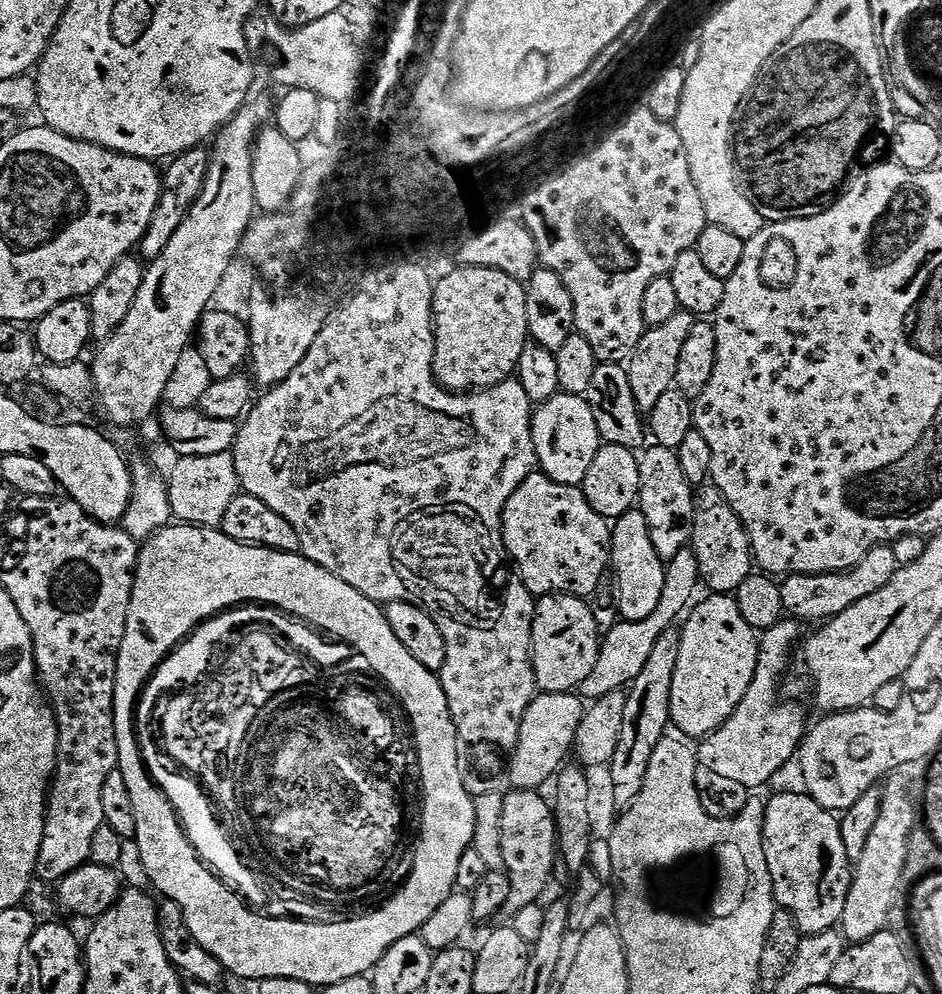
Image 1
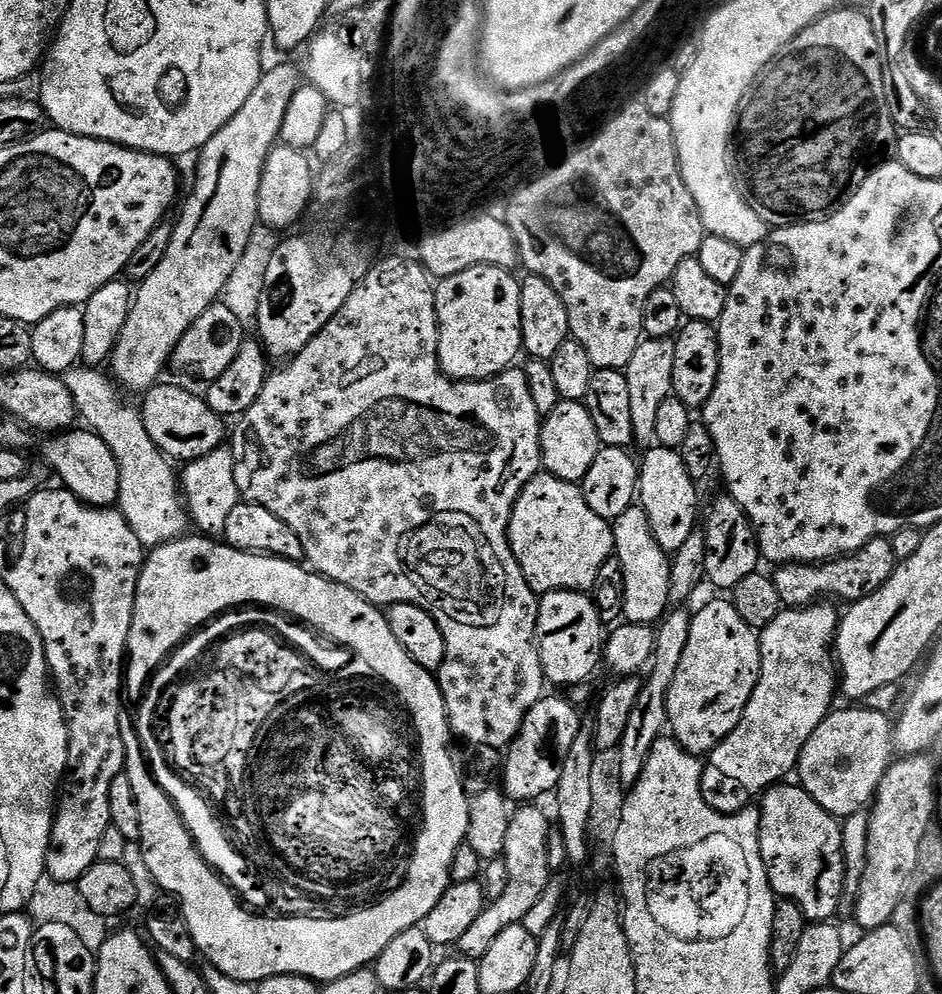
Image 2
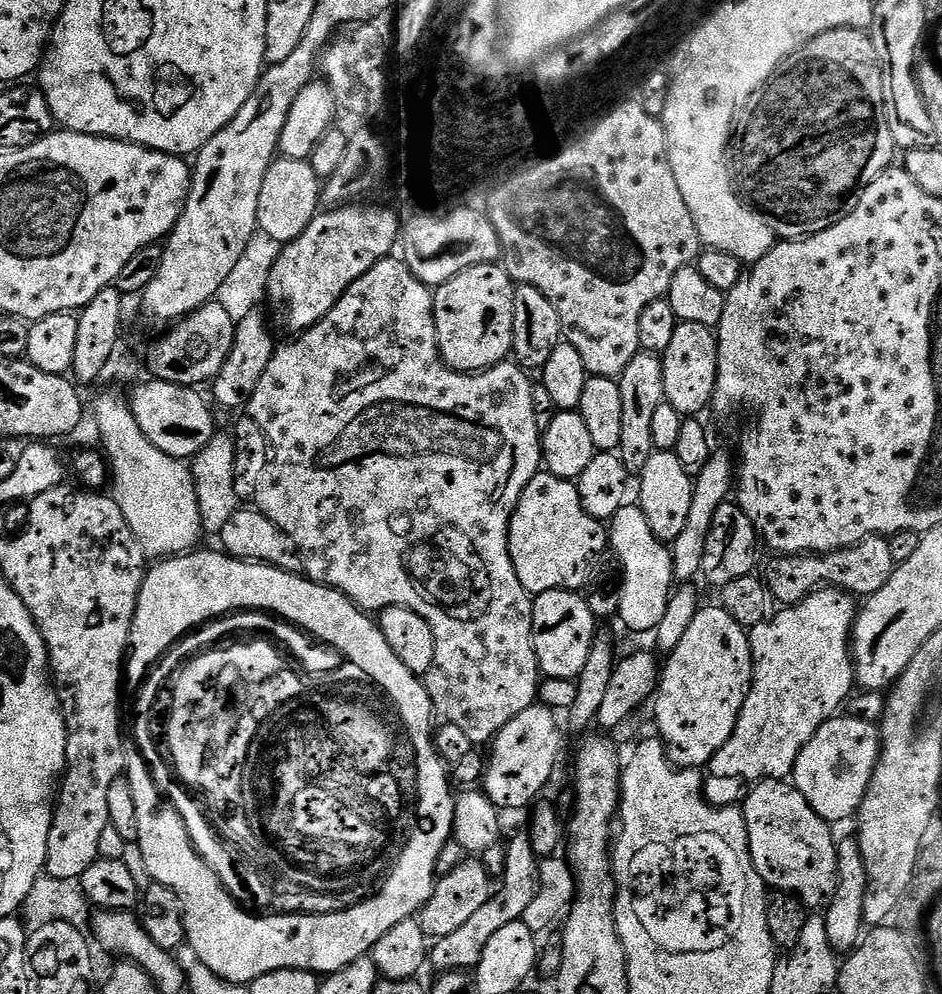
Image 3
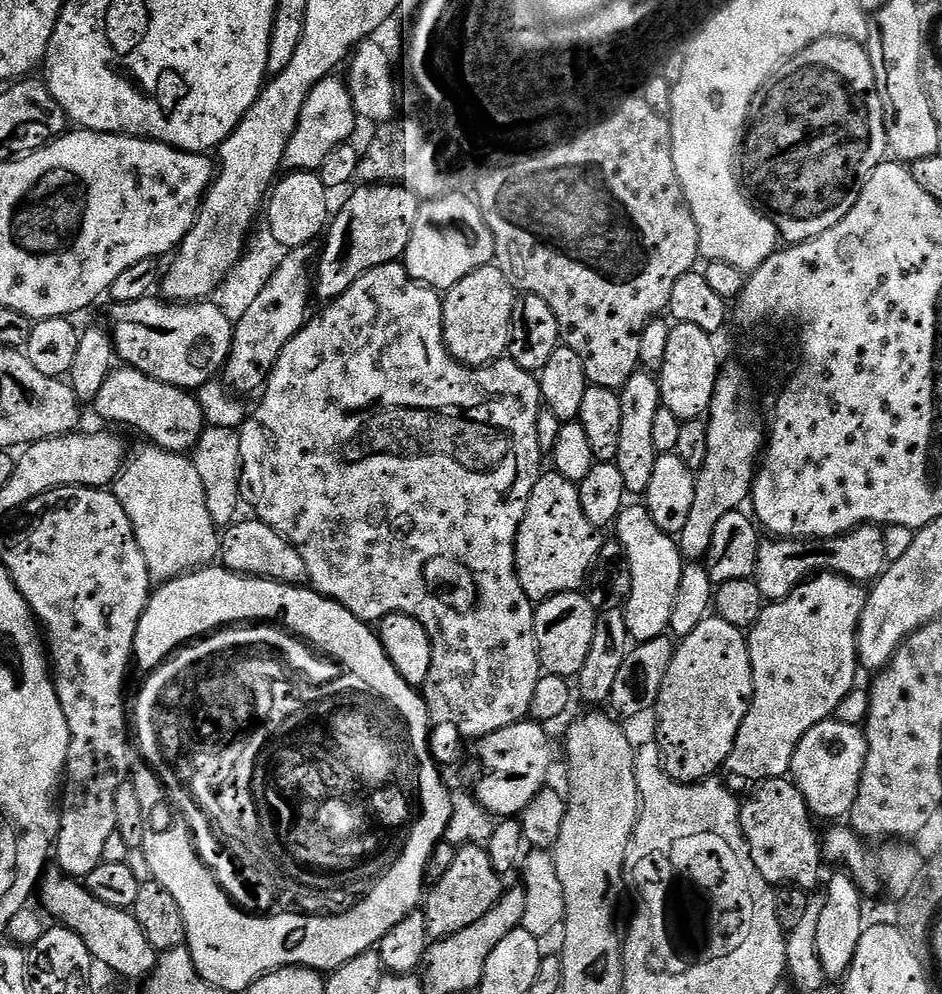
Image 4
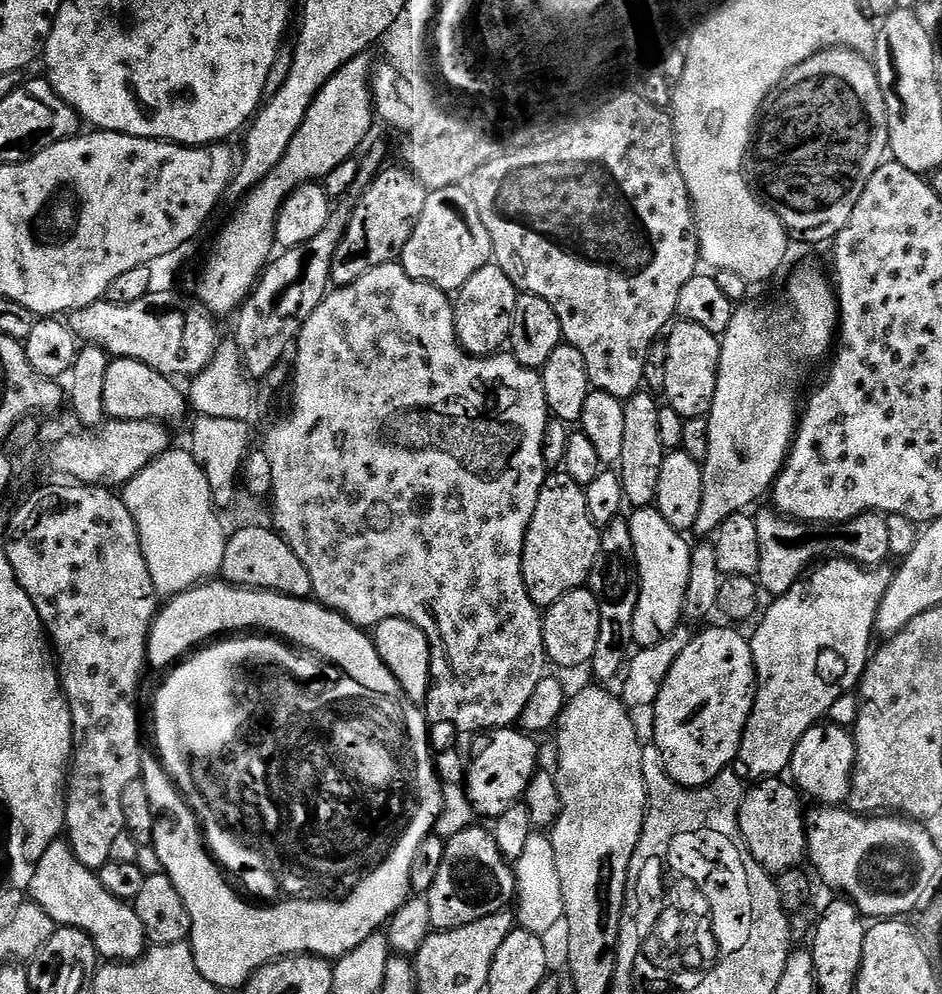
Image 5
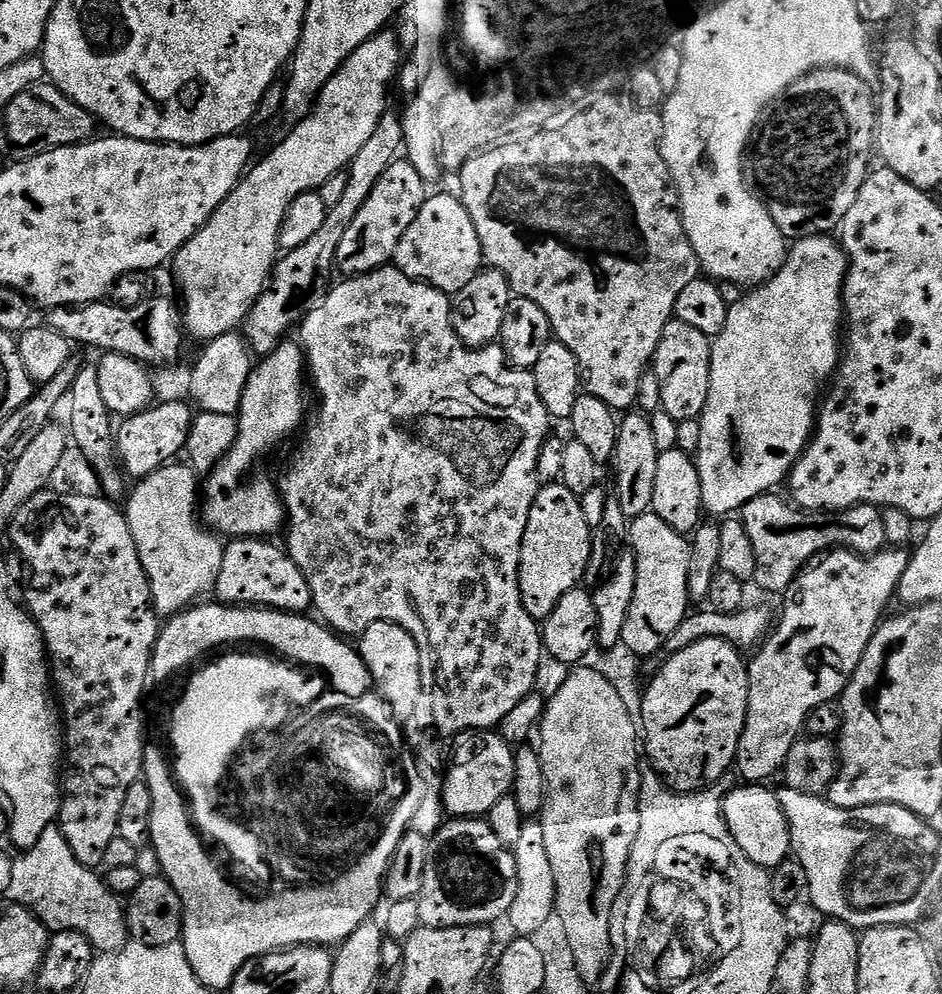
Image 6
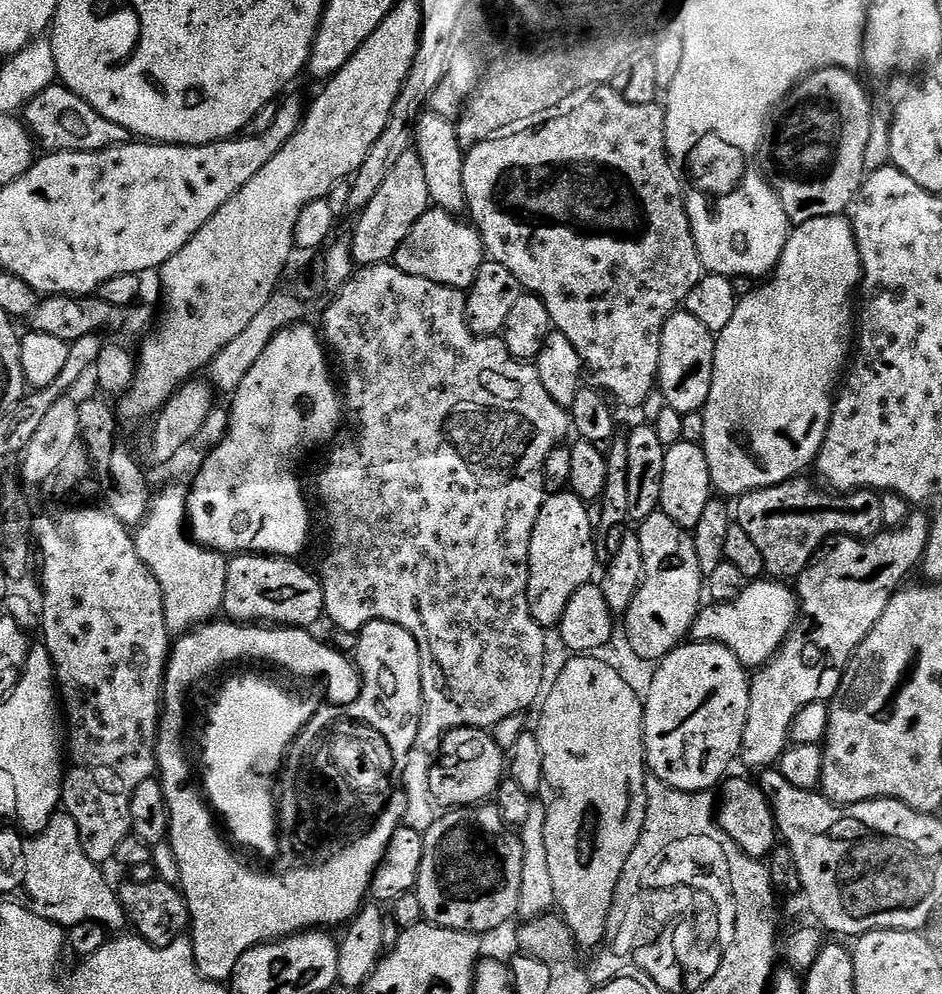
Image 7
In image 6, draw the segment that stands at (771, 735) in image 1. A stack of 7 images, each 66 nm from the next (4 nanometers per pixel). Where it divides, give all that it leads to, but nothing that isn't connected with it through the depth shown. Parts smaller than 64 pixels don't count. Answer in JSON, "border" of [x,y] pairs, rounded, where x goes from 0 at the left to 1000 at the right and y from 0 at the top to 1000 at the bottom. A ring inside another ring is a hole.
{"border":[[[944,550],[927,559],[883,553],[855,571],[831,597],[832,617],[826,620],[817,639],[801,657],[804,660],[794,668],[794,717],[779,770],[780,776],[786,776],[791,786],[815,787],[823,777],[827,778],[839,755],[850,743],[856,729],[863,722],[863,716],[874,708],[895,701],[907,674],[911,674],[911,666],[915,666],[915,658],[919,658],[924,642],[944,615],[943,607],[952,599],[965,562],[960,551]]]}

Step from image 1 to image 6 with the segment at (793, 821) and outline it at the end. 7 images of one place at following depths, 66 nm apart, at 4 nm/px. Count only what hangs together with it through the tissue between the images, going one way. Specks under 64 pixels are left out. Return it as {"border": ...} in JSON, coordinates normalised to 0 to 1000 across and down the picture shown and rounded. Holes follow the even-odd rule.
{"border":[[[790,787],[779,792],[769,804],[769,822],[779,847],[783,847],[788,859],[796,868],[818,875],[838,864],[841,856],[839,831],[828,810],[827,800],[818,797],[815,791],[807,787]]]}

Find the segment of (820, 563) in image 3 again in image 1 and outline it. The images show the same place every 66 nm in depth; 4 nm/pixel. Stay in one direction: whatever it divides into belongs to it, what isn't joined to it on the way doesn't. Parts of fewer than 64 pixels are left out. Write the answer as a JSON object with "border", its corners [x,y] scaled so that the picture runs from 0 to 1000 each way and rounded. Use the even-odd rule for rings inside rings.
{"border":[[[933,547],[931,551],[924,552],[919,561],[911,565],[911,569],[897,575],[843,577],[831,580],[827,585],[827,590],[830,594],[833,617],[842,624],[852,626],[855,629],[862,628],[861,630],[884,624],[886,620],[894,618],[894,614],[902,614],[907,606],[915,606],[915,602],[924,602],[924,598],[936,594],[936,590],[945,587],[945,581],[949,581],[955,570],[953,561],[949,561],[946,547]]]}

